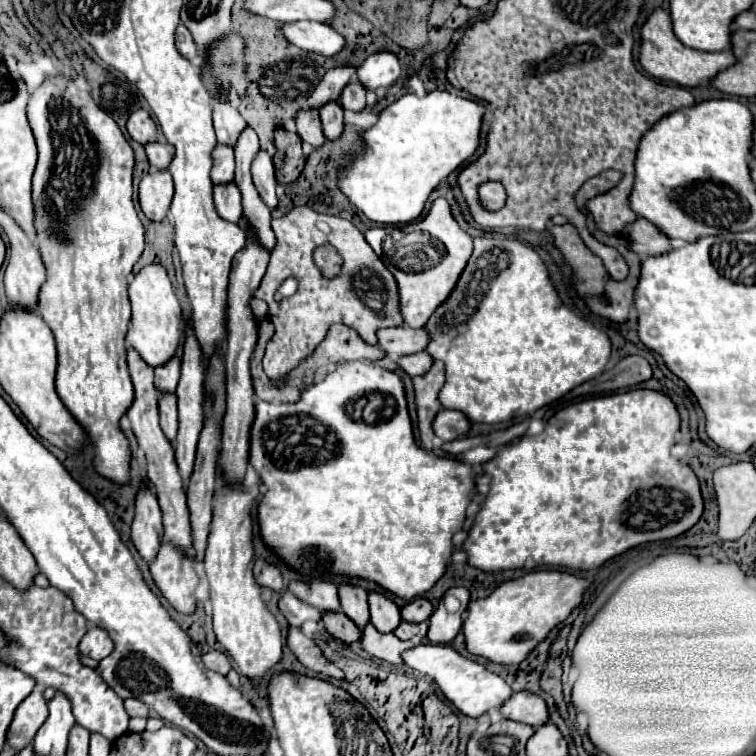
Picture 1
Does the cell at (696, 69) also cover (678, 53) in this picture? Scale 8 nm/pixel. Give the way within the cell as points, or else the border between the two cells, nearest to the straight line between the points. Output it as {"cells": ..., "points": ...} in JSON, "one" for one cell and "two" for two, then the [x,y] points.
{"cells":"one","points":[[688,62]]}

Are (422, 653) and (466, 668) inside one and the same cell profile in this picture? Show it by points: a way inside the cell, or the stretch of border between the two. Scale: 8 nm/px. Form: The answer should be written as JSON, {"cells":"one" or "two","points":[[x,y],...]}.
{"cells":"one","points":[[464,666]]}

